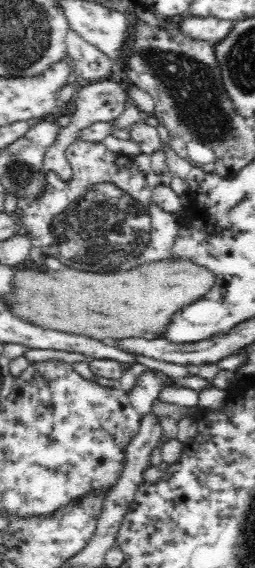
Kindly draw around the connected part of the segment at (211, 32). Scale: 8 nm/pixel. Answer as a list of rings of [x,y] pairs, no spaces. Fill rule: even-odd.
[[[188,17],[182,21],[180,31],[192,39],[208,41],[220,45],[230,31],[234,29],[235,22],[212,17]]]

